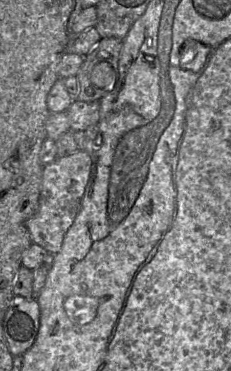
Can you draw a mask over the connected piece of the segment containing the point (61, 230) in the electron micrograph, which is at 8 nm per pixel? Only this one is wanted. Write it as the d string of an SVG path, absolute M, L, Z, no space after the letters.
M85 150L58 158L43 167L38 210L26 222L26 228L31 242L41 246L51 255L61 250L64 236L76 218L91 177L92 167L93 156Z

